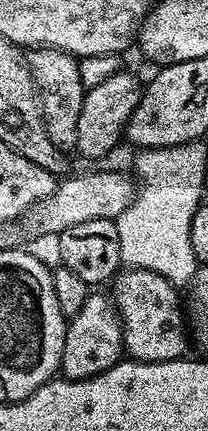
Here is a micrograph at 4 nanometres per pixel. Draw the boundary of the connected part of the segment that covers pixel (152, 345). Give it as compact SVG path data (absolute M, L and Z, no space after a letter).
M123 268L112 282L112 300L122 321L122 347L135 361L177 361L185 358L188 345L188 322L179 290L168 279L147 269Z

